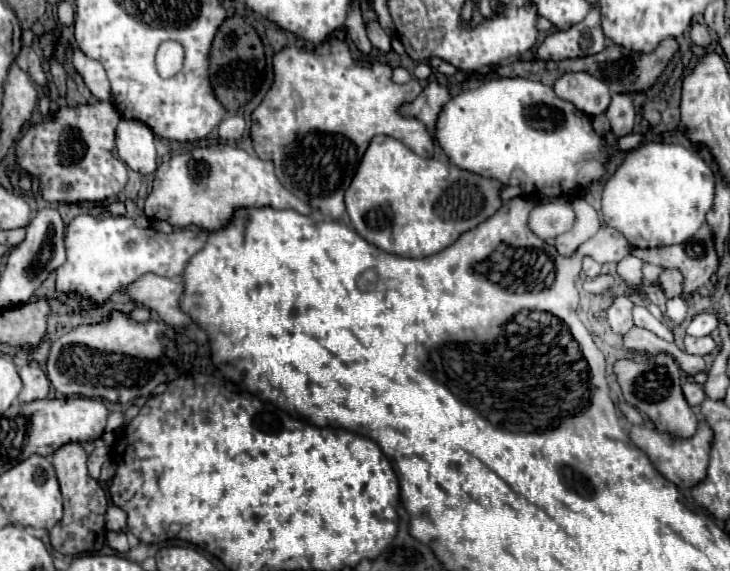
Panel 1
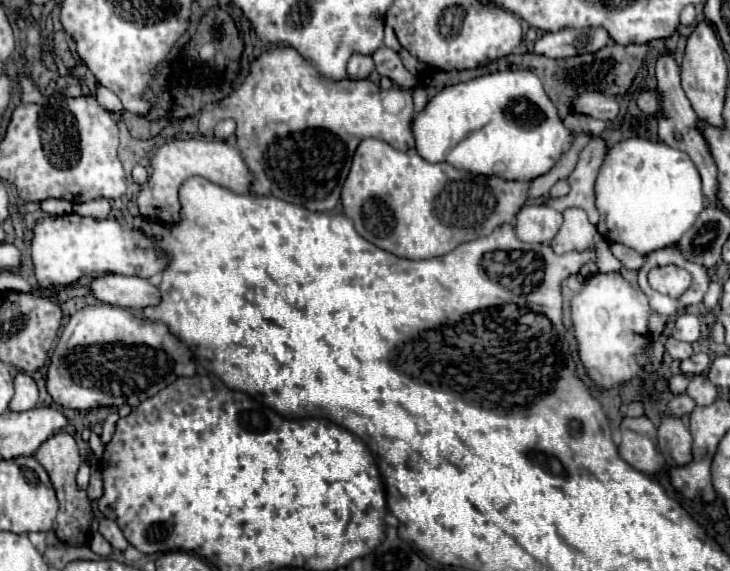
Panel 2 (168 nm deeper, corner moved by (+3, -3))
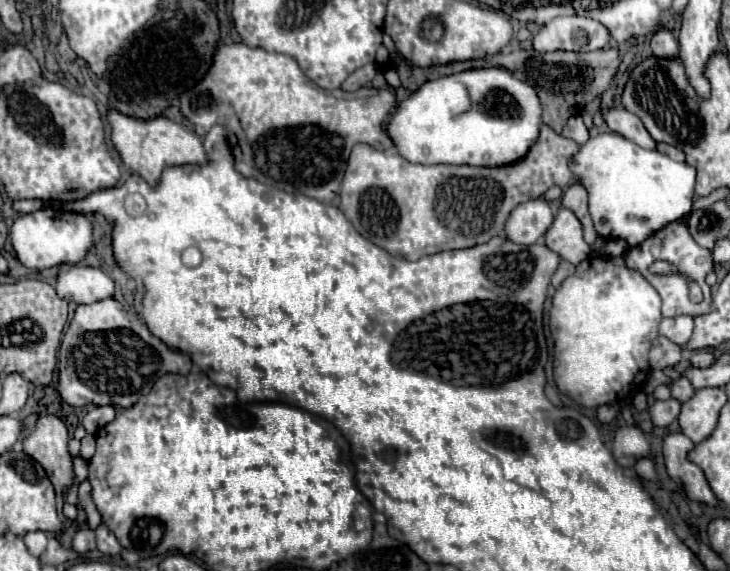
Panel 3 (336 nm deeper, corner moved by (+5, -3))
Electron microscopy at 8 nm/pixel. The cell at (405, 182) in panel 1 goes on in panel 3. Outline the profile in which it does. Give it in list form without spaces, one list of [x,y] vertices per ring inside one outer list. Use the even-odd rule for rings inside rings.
[[[541,124],[539,138],[531,146],[529,154],[513,164],[495,166],[495,168],[477,168],[477,166],[451,166],[451,164],[411,164],[401,158],[397,152],[381,152],[369,144],[357,144],[349,156],[347,170],[341,182],[341,212],[351,220],[355,230],[387,250],[393,258],[419,260],[421,256],[437,254],[443,250],[471,248],[475,244],[485,244],[493,236],[503,232],[505,220],[511,210],[527,200],[541,198],[551,186],[569,186],[573,184],[573,174],[569,170],[569,158],[577,152],[577,142],[557,134],[547,124]]]

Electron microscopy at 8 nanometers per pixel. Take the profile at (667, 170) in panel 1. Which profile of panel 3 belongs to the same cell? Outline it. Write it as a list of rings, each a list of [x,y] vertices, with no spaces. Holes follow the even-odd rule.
[[[615,132],[591,136],[585,144],[581,144],[573,156],[573,174],[589,194],[589,214],[597,234],[603,238],[623,238],[629,246],[637,246],[665,224],[675,222],[691,212],[695,170],[685,162],[675,162],[657,150],[643,150],[635,142]]]

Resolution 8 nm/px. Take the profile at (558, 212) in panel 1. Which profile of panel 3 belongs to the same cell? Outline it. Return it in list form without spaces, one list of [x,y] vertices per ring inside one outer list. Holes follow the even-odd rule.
[[[537,198],[533,202],[523,202],[513,210],[509,222],[505,224],[505,234],[515,244],[535,244],[539,236],[547,232],[553,222],[553,212],[547,200]]]

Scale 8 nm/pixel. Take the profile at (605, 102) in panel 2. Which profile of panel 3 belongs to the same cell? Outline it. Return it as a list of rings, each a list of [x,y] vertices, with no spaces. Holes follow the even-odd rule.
[[[625,108],[603,110],[603,118],[605,118],[607,126],[611,128],[611,132],[617,132],[617,134],[625,136],[627,140],[631,140],[643,148],[649,148],[649,150],[653,150],[657,146],[657,142],[645,130],[643,122],[635,114],[627,112]]]

